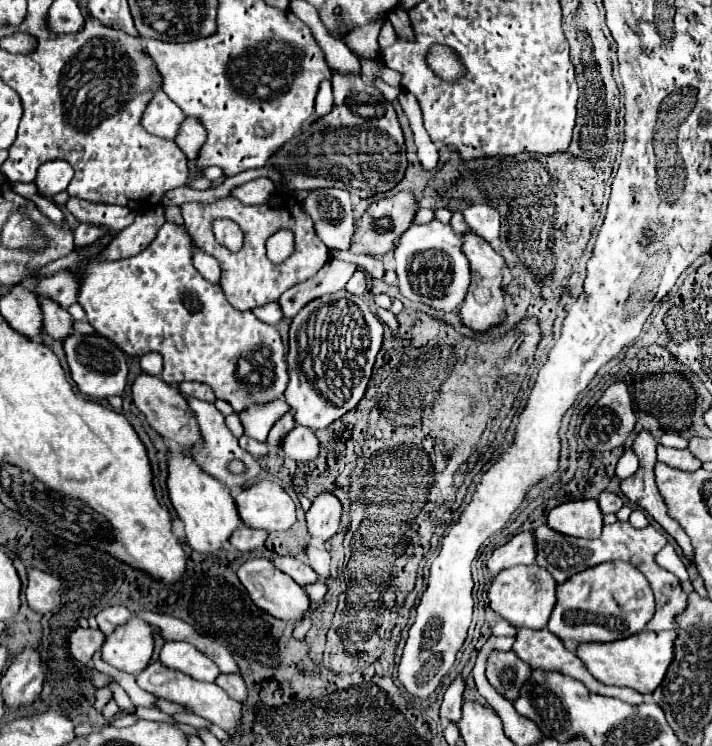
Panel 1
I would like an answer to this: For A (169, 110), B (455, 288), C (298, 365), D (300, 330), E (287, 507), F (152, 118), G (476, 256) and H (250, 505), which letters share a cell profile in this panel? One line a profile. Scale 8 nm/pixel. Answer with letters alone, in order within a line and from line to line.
A F
B
C D
E H
G

